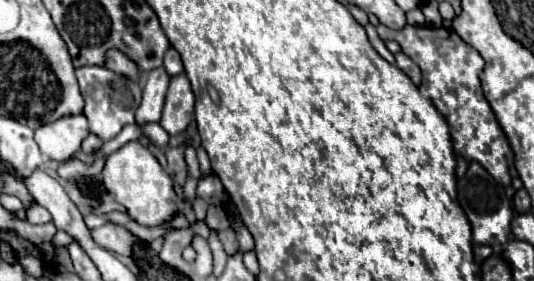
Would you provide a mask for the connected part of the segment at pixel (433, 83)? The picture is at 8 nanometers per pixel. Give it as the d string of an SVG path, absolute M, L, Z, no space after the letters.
M384 24L376 26L378 36L386 40L396 40L402 46L402 52L410 56L422 70L420 94L428 98L434 108L446 118L450 126L450 140L454 152L468 162L482 164L494 180L502 186L510 186L508 168L514 162L514 152L510 142L500 128L488 100L482 94L480 76L484 70L482 56L470 48L454 30L448 28L430 28L430 26L406 26L404 30L390 30Z

